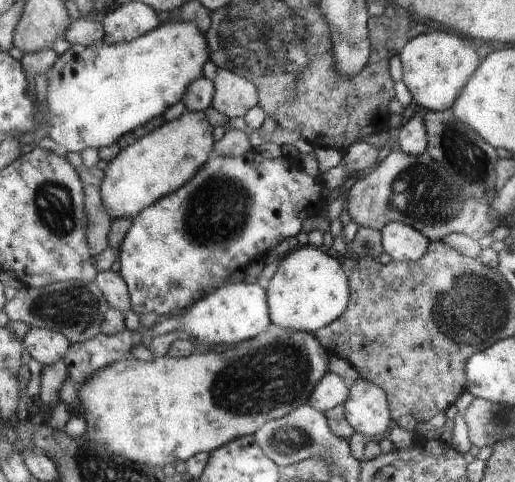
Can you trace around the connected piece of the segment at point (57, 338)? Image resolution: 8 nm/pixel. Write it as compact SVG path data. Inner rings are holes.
M32 328L24 338L28 359L37 359L46 366L65 361L72 349L72 339L55 329Z

